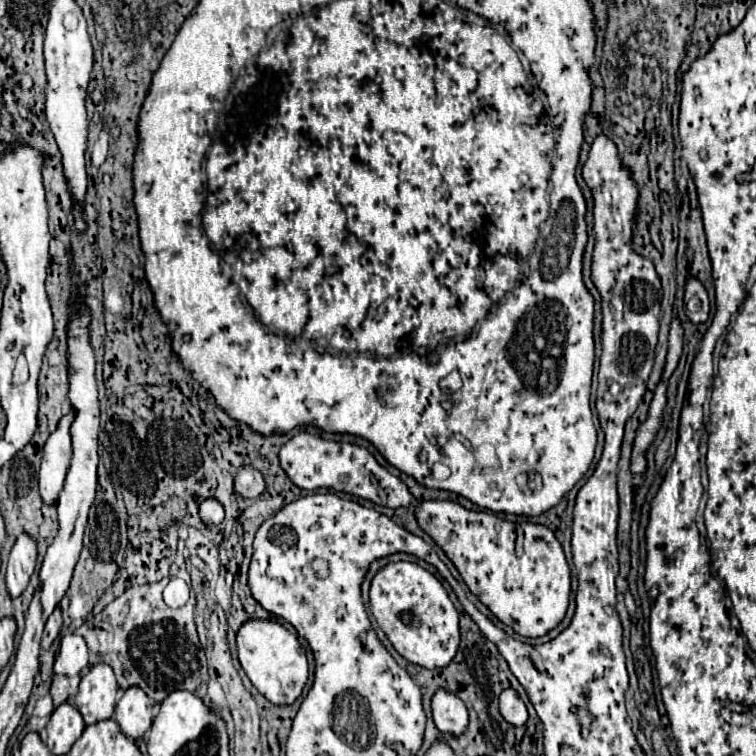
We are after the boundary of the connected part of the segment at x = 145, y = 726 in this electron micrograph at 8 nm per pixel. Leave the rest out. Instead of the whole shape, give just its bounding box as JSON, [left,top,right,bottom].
[113,686,153,740]

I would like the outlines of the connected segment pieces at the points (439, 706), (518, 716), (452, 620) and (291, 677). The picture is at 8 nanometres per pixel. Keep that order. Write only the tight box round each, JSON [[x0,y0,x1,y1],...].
[[431,690,467,734],[499,688,527,726],[371,562,459,668],[237,620,309,704]]

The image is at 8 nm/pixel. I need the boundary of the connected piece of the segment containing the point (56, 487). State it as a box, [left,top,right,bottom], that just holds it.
[39,408,75,504]

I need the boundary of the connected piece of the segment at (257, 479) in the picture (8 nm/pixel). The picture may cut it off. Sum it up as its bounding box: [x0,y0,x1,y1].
[235,466,265,498]

